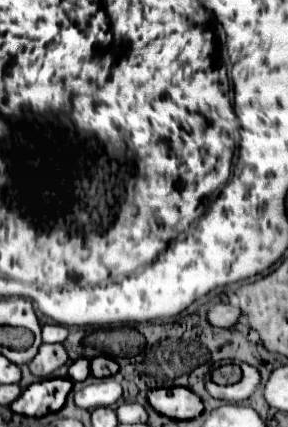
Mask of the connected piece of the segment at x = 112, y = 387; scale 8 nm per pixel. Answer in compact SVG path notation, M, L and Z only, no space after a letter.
M113 377L100 379L101 382L85 386L83 390L75 392L75 404L79 408L99 408L99 406L113 406L121 398L121 384Z

